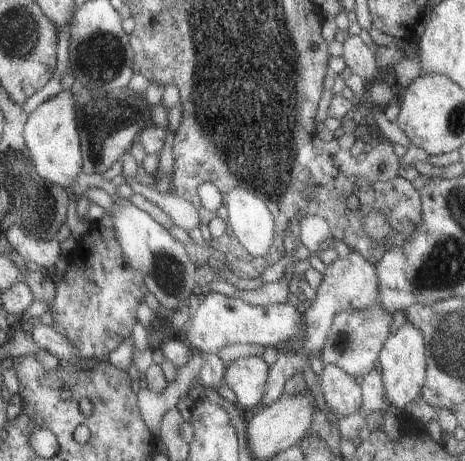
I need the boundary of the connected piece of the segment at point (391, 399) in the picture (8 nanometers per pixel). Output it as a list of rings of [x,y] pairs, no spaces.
[[[407,321],[403,322],[383,341],[378,352],[377,362],[381,367],[380,377],[385,402],[398,412],[406,410],[409,407],[409,402],[420,393],[424,382],[425,343],[421,332],[413,324],[409,324]]]

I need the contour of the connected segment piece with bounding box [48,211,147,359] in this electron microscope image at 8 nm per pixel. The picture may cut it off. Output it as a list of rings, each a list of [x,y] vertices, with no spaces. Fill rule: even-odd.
[[[107,211],[91,223],[87,231],[76,240],[75,248],[66,254],[63,276],[54,287],[54,297],[48,308],[52,316],[51,327],[65,336],[73,346],[77,358],[105,359],[125,338],[131,336],[138,303],[143,301],[147,288],[137,270],[125,260]]]

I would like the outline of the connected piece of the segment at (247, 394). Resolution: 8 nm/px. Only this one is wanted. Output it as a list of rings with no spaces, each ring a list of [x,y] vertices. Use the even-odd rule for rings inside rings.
[[[253,355],[238,357],[224,367],[223,378],[235,394],[236,406],[248,413],[260,406],[269,365]]]

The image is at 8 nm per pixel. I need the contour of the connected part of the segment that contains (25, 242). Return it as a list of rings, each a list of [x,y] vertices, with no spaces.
[[[10,226],[4,233],[9,246],[21,256],[24,262],[33,262],[37,266],[51,269],[58,261],[60,250],[57,239],[25,236],[17,226]]]

